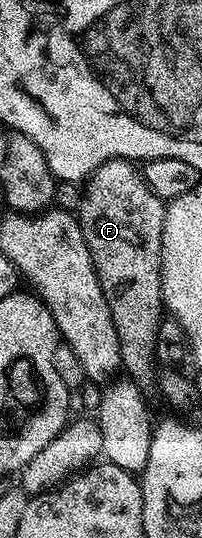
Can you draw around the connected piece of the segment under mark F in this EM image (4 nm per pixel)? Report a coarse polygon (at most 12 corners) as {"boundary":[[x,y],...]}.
{"boundary":[[125,158],[82,188],[78,227],[146,388],[164,321],[167,203]]}

